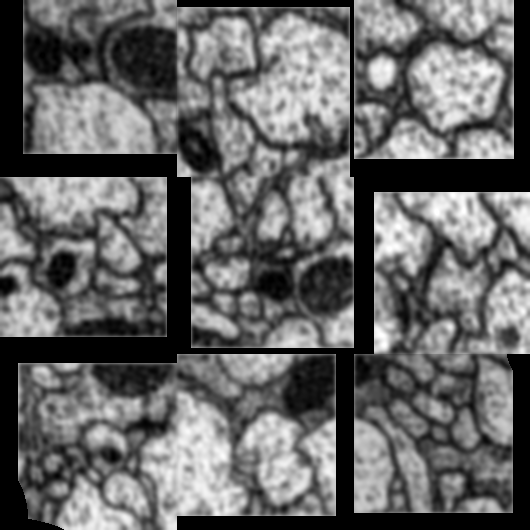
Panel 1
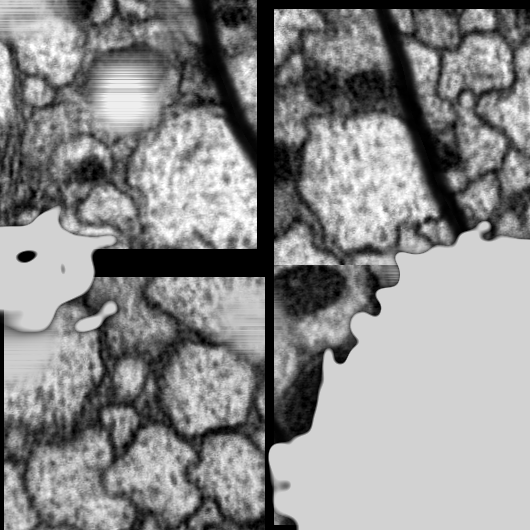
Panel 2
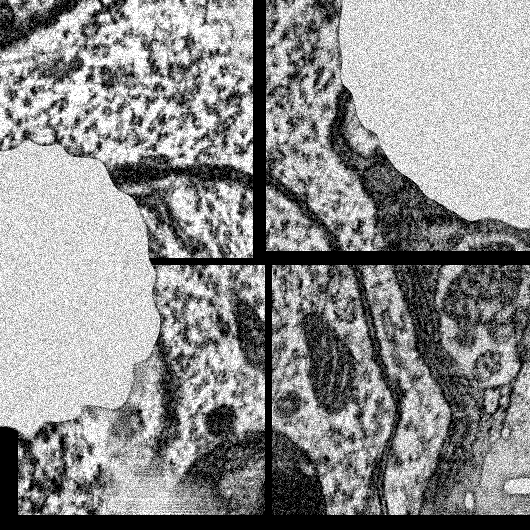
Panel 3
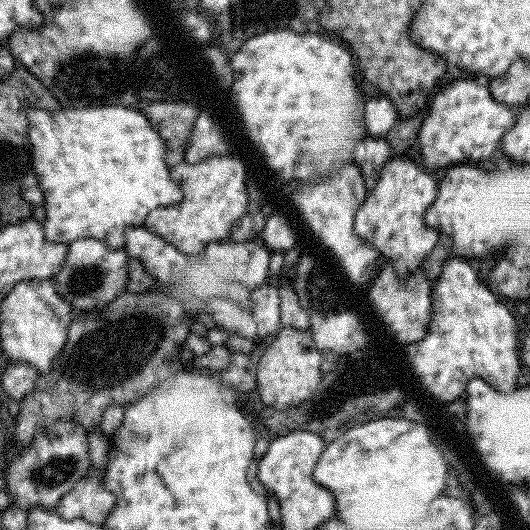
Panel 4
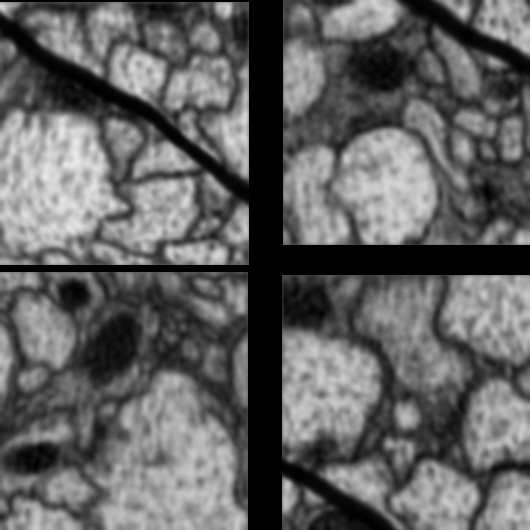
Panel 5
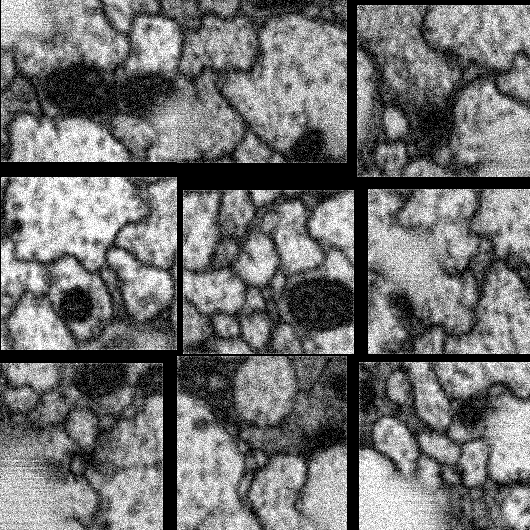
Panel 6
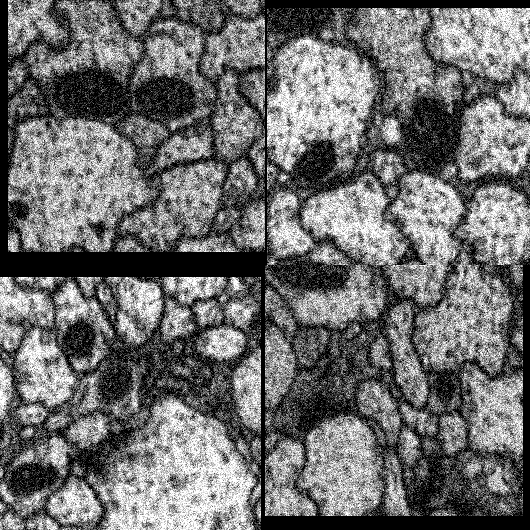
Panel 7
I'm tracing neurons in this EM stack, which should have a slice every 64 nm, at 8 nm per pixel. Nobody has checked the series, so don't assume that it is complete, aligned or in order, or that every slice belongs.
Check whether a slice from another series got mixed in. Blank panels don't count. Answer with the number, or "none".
3

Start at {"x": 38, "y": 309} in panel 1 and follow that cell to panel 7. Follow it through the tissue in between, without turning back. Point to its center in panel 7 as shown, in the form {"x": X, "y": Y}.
{"x": 44, "y": 377}

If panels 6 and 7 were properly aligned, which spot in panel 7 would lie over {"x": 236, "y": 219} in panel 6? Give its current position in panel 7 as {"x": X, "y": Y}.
{"x": 239, "y": 186}

